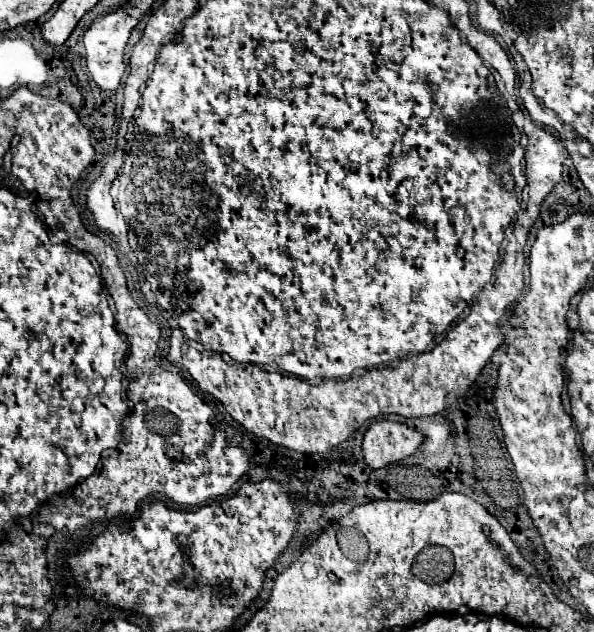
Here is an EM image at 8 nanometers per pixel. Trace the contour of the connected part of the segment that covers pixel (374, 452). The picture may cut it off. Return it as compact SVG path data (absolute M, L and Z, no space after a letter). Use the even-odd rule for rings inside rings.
M377 421L373 423L363 437L363 459L365 465L374 470L399 463L405 457L413 455L421 445L423 435L403 423Z

